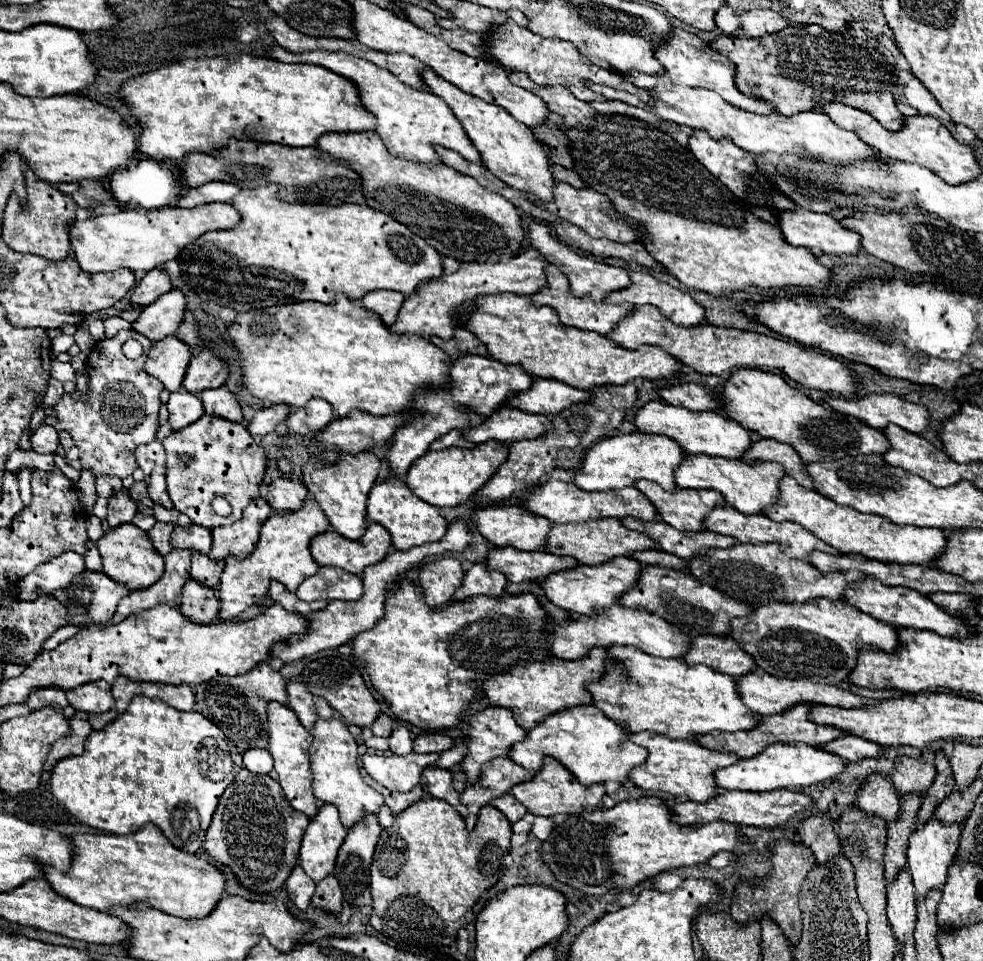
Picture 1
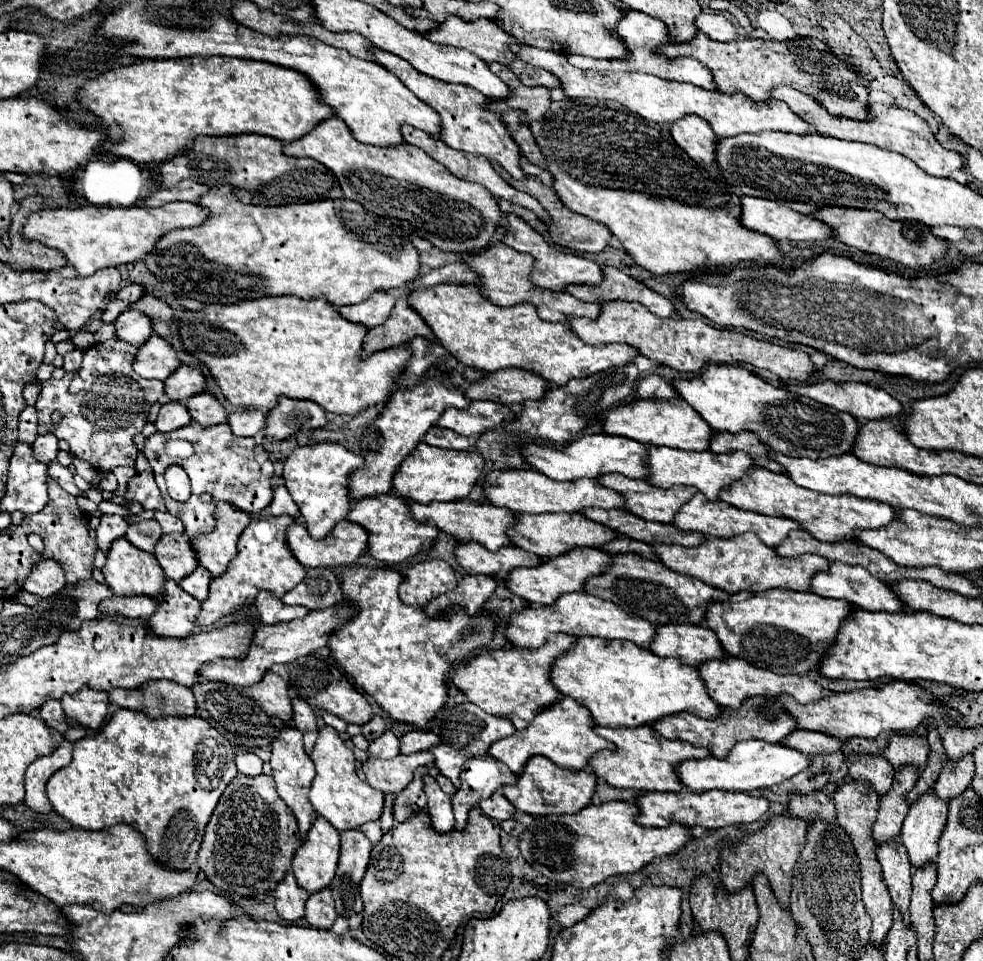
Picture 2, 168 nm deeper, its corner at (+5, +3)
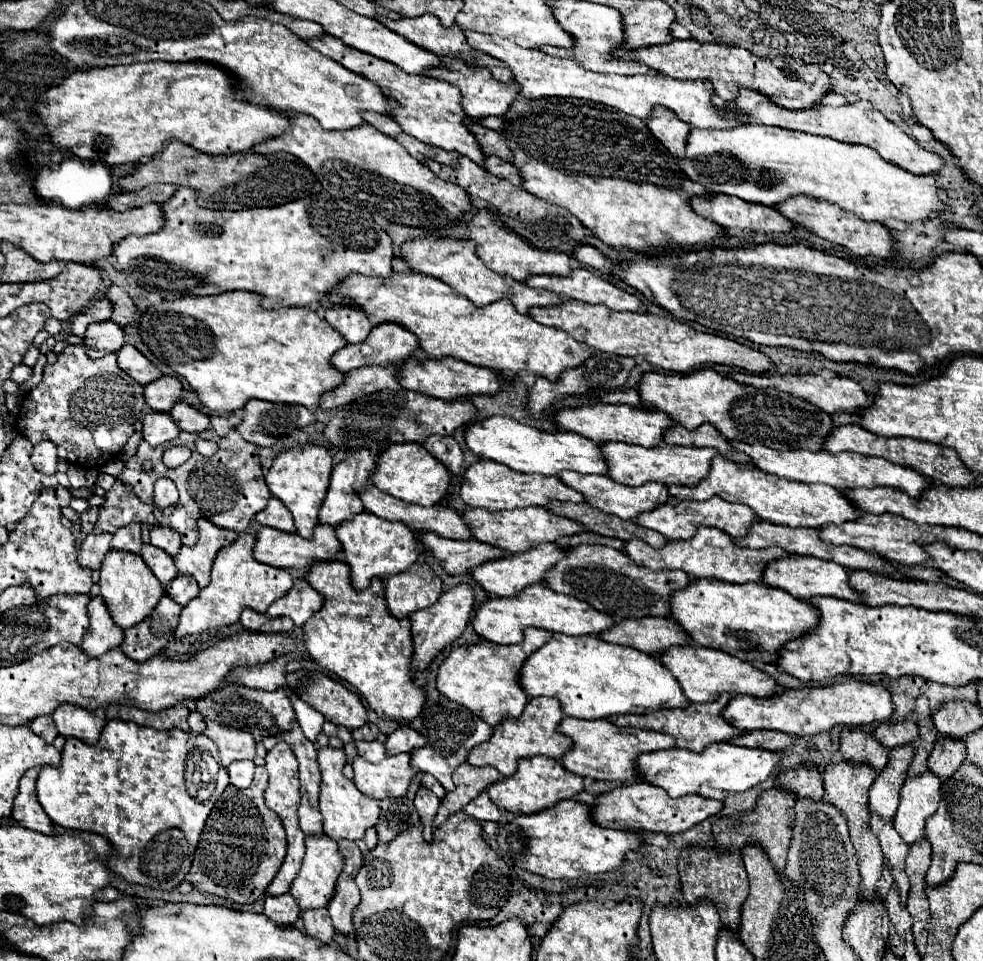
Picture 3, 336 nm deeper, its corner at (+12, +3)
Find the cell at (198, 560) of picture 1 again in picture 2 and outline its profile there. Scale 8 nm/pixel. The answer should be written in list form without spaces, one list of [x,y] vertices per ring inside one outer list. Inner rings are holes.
[[[197,567],[191,575],[187,575],[183,581],[179,581],[179,587],[181,587],[183,591],[187,591],[189,595],[193,595],[195,599],[205,601],[205,599],[207,599],[209,581],[211,581],[209,571],[203,569],[203,567]]]

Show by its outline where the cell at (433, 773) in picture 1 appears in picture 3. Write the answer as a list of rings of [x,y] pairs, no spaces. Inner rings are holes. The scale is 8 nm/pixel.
[[[420,787],[416,797],[414,797],[414,805],[416,805],[416,811],[420,815],[420,821],[424,825],[424,839],[430,843],[432,841],[432,821],[436,817],[436,811],[440,807],[440,799],[426,787]]]

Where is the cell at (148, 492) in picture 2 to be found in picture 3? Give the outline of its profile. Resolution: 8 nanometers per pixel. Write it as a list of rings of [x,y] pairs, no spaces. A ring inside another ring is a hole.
[[[116,481],[112,489],[106,491],[106,503],[100,509],[100,517],[94,527],[94,533],[100,531],[114,533],[116,529],[126,527],[130,523],[156,525],[156,517],[152,515],[152,507],[142,503],[140,497],[134,495],[128,485]]]

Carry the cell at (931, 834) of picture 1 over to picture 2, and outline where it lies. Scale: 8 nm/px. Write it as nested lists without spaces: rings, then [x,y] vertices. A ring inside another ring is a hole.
[[[935,793],[921,795],[909,805],[909,813],[903,821],[901,843],[909,851],[913,867],[921,867],[937,857],[937,841],[947,823],[947,801]]]

